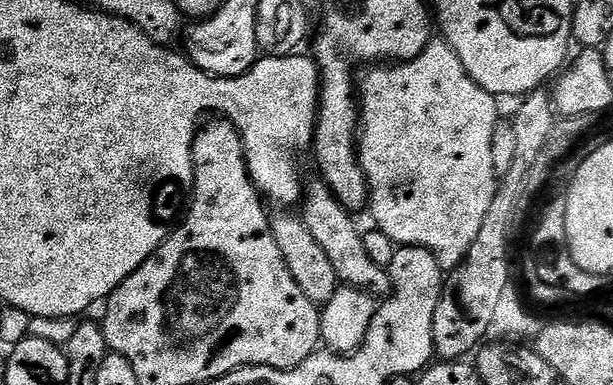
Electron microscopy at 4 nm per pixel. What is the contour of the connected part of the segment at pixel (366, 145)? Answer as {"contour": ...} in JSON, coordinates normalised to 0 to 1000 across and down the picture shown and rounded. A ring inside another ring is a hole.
{"contour":[[[705,104],[693,135],[687,135],[687,145],[680,145],[672,161],[653,161],[649,166],[633,169],[630,177],[605,177],[599,195],[591,195],[589,210],[582,223],[582,255],[589,268],[589,345],[582,358],[582,377],[586,384],[586,423],[592,439],[592,455],[599,460],[599,488],[602,496],[602,548],[612,564],[610,584],[622,603],[628,603],[628,613],[635,613],[635,623],[641,623],[651,639],[685,639],[693,644],[700,655],[706,655],[713,665],[713,675],[723,688],[724,704],[734,706],[742,699],[744,691],[754,681],[755,668],[765,655],[765,644],[772,634],[772,623],[778,623],[778,603],[785,603],[785,582],[791,574],[791,551],[798,551],[798,530],[804,530],[804,509],[808,506],[808,486],[811,481],[811,465],[808,457],[808,439],[804,436],[804,348],[812,332],[817,299],[814,299],[814,275],[811,268],[809,247],[801,244],[791,229],[785,229],[778,218],[778,208],[772,208],[772,197],[765,197],[765,187],[759,177],[759,166],[752,166],[752,145],[746,145],[742,127],[736,122],[728,104]]]}

